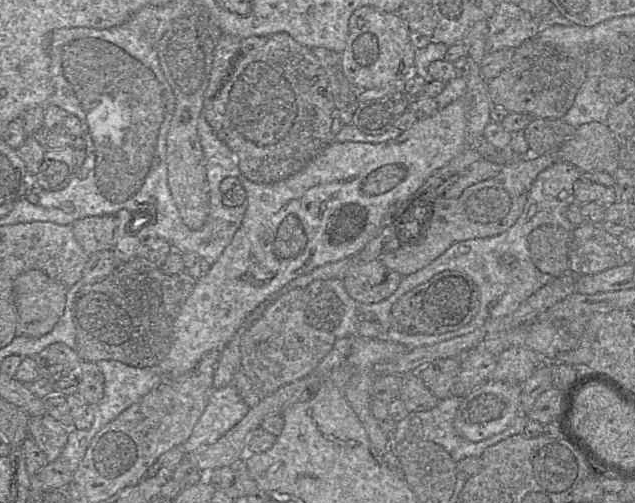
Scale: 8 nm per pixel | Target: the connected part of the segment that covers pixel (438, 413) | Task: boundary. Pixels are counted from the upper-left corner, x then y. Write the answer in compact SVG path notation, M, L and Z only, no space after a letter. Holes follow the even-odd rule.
M450 396L446 399L439 400L438 404L429 411L410 412L408 416L397 423L396 432L392 438L392 444L399 444L401 441L403 441L406 437L406 431L410 429L411 434L413 434L415 437L442 446L444 450L450 454L452 459L456 463L458 463L460 460L466 457L480 457L488 447L512 435L523 434L525 426L529 420L526 414L519 413L518 416L515 417L511 425L504 431L495 434L485 440L471 442L470 440L467 440L466 438L461 436L454 426L455 415L457 409L461 404L461 400L462 398ZM412 418L414 418L415 422L413 422L412 425L409 425Z

